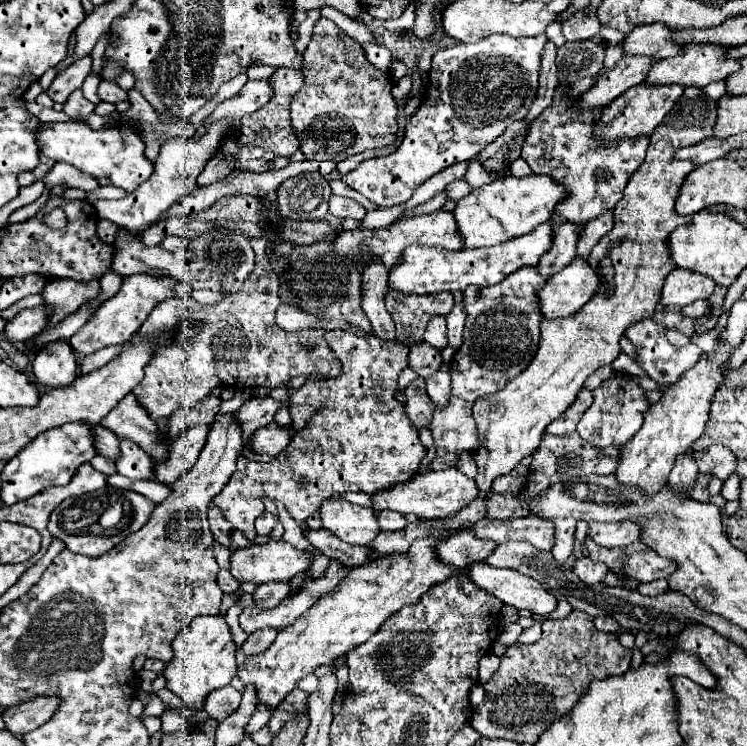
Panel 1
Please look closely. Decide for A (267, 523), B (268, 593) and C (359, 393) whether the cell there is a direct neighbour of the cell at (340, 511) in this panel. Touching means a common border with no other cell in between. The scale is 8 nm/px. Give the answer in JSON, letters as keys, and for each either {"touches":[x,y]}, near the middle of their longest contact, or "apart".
{"A":"apart","B":"apart","C":{"touches":[323,502]}}

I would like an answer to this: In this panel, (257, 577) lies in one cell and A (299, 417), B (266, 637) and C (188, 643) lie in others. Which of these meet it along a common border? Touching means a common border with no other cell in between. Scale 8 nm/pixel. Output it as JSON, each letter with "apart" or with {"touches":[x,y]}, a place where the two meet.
{"A":"apart","B":"apart","C":"apart"}

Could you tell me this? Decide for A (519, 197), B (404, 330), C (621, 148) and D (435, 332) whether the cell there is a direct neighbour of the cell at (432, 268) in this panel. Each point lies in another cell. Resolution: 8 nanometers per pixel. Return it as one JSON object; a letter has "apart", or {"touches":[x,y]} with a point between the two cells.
{"A":{"touches":[507,240]},"B":{"touches":[418,293]},"C":{"touches":[551,244]},"D":"apart"}

